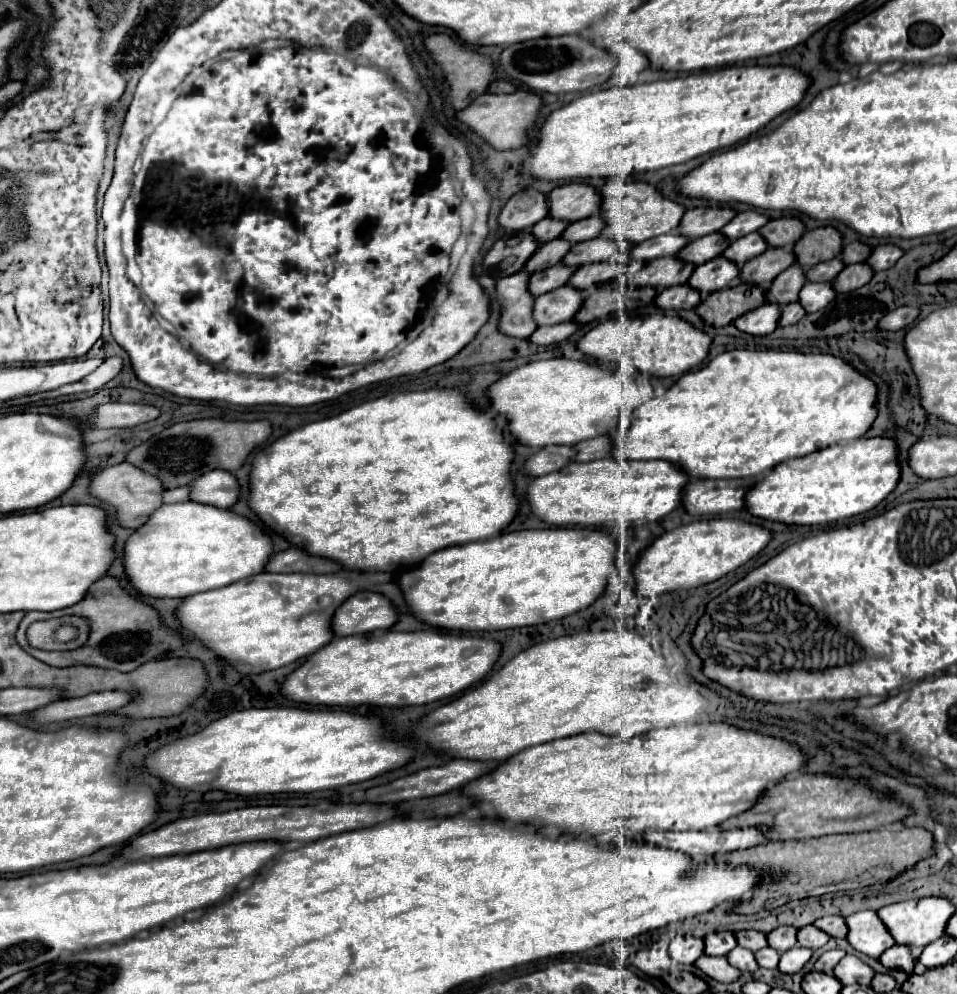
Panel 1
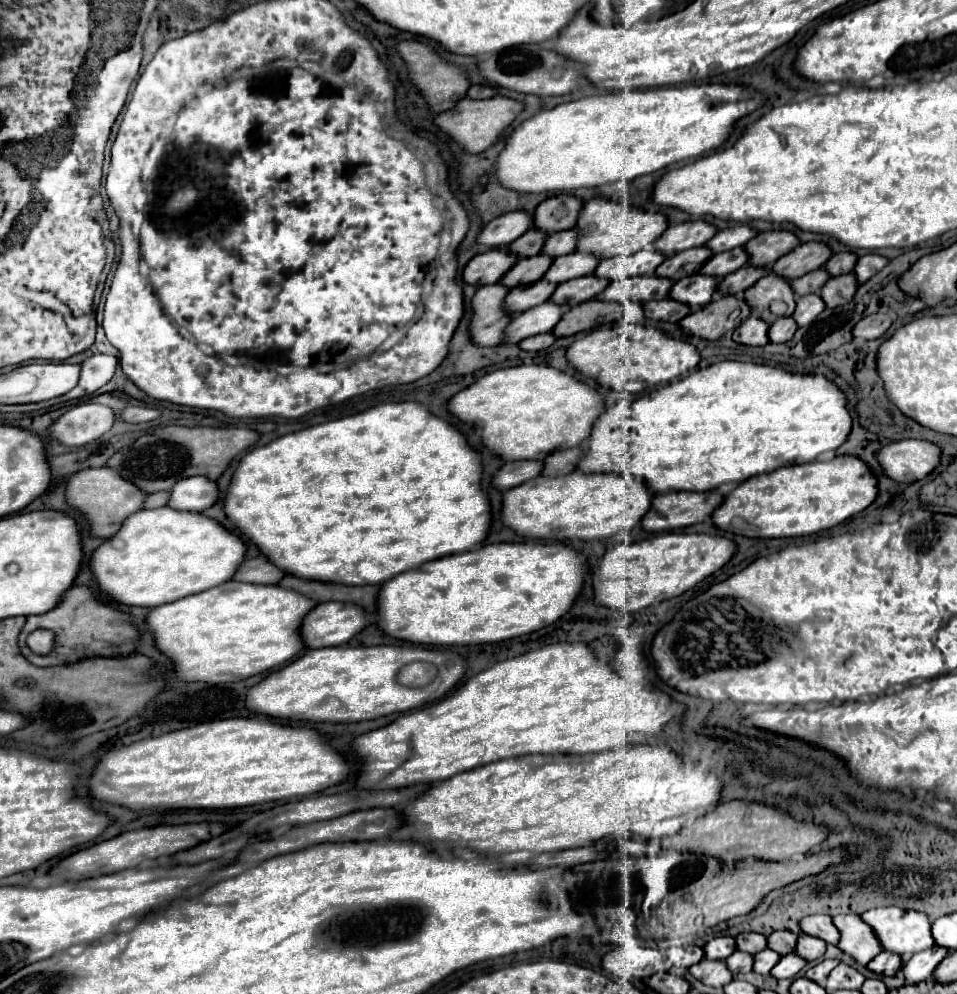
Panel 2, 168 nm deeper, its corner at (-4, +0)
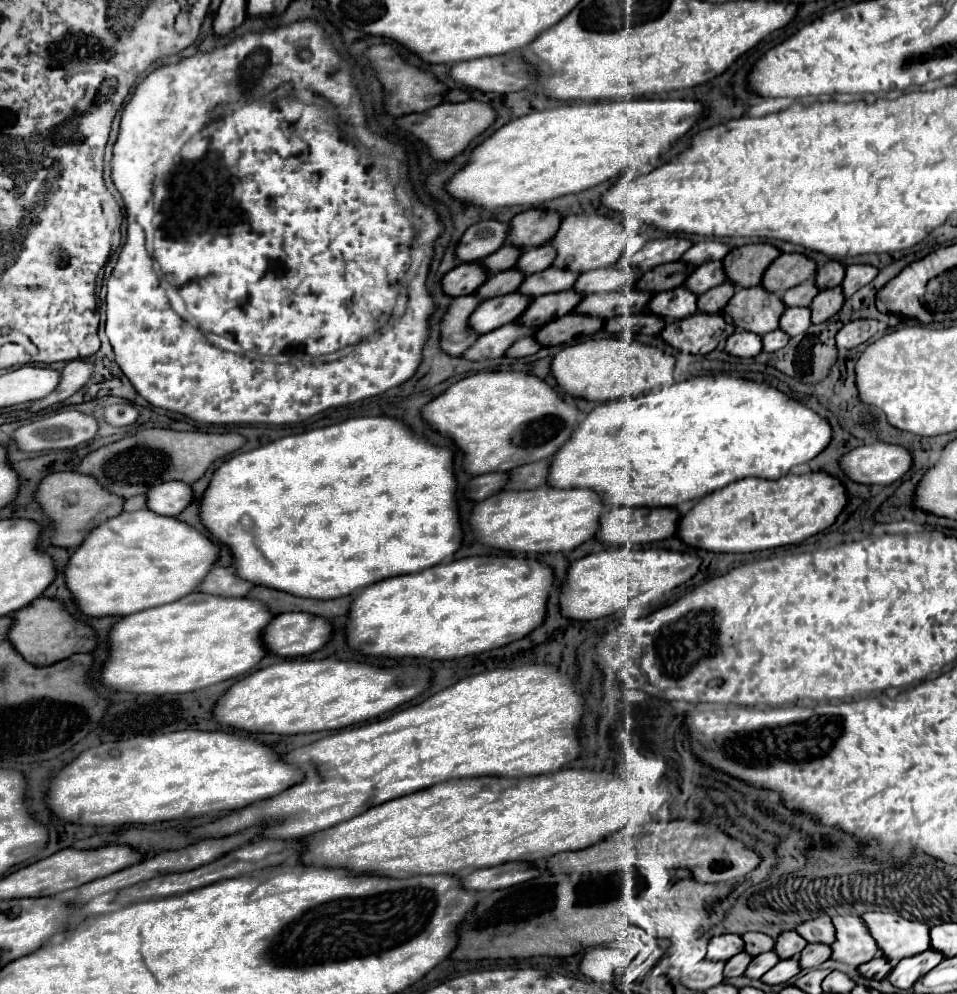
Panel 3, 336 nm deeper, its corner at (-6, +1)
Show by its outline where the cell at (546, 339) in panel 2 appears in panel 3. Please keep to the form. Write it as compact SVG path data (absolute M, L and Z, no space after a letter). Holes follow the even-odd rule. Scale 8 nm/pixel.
M531 336L531 338L521 338L517 340L517 344L511 346L511 350L507 352L507 356L513 356L513 358L523 358L523 356L531 356L535 352L541 350L541 344L537 344L537 340Z

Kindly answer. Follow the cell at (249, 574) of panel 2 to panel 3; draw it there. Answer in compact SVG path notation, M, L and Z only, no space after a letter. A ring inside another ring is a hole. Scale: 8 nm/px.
M213 568L209 576L201 582L199 590L217 592L217 596L247 596L253 590L253 584L239 578L235 568Z

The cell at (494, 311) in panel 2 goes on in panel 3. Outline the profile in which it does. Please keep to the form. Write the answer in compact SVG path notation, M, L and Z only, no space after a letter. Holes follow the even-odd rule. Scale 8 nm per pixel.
M477 294L455 298L441 324L441 348L451 356L461 356L475 344L479 334L469 328L469 316L483 300Z

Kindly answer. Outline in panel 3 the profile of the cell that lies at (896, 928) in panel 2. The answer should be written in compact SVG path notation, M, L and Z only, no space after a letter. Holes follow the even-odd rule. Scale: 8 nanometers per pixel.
M867 912L861 918L891 964L931 948L929 926L923 922L905 920L903 916L891 912Z

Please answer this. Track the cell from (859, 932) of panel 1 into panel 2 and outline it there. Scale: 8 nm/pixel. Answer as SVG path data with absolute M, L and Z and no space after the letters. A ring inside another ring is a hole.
M837 915L833 917L833 923L841 933L837 947L843 953L851 955L859 965L867 965L873 957L881 953L883 947L879 939L871 931L871 927L861 921L859 915Z

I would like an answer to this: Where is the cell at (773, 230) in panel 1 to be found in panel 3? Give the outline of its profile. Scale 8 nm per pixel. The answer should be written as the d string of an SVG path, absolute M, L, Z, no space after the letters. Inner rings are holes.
M767 242L733 248L729 252L729 256L723 258L727 278L733 280L733 284L737 284L739 288L757 286L757 284L761 284L763 274L769 268L769 264L779 254L781 254L781 250Z

